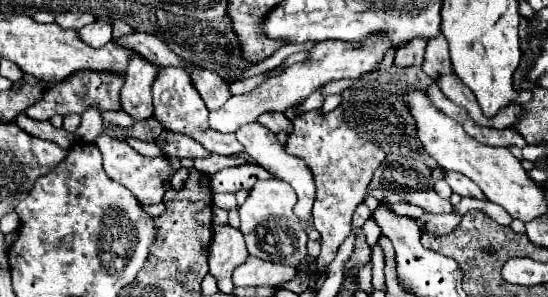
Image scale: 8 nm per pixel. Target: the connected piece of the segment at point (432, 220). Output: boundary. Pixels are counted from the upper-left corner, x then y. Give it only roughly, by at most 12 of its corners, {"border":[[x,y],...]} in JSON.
{"border":[[456,211],[424,213],[416,225],[422,233],[446,235],[460,223]]}

